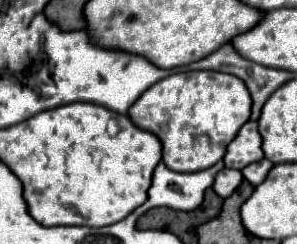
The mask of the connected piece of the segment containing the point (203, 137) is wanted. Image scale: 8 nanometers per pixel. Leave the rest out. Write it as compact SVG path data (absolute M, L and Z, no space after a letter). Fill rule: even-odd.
M187 71L169 75L147 89L129 109L129 117L139 129L145 129L159 137L159 141L163 143L163 163L173 171L203 171L221 161L229 141L235 139L239 129L249 121L249 115L251 95L243 81L219 71Z

